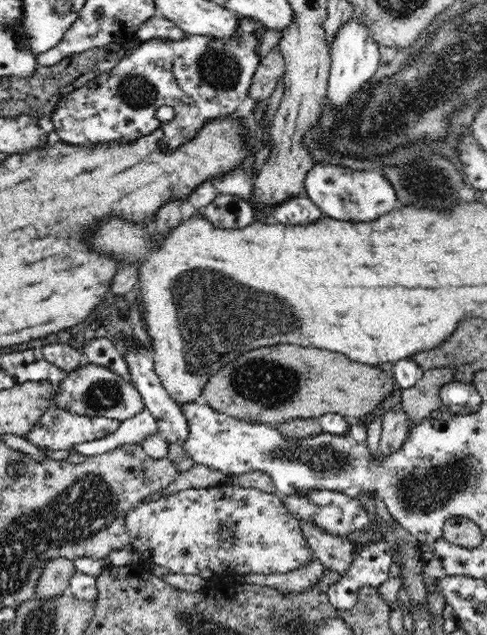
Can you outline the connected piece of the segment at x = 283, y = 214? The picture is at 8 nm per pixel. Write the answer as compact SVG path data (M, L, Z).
M307 195L283 201L281 205L267 209L267 215L285 225L307 225L323 217L323 213L317 209L317 205L313 205L313 201L307 199Z

